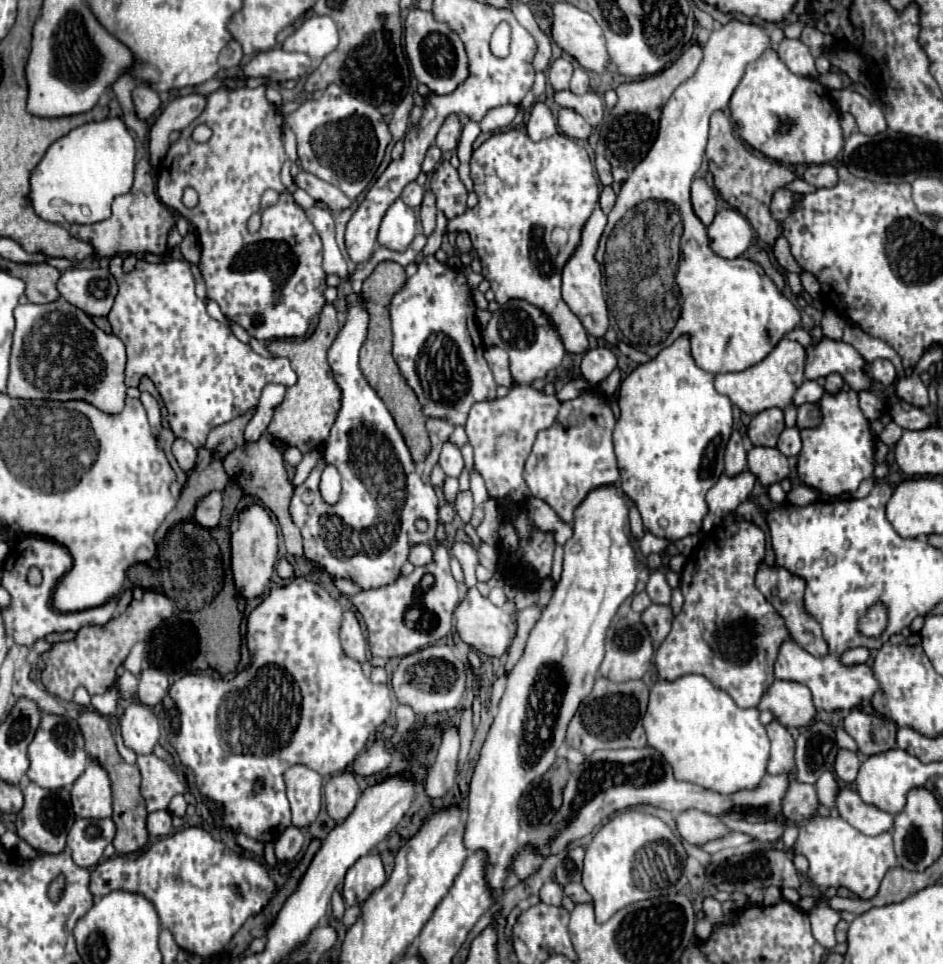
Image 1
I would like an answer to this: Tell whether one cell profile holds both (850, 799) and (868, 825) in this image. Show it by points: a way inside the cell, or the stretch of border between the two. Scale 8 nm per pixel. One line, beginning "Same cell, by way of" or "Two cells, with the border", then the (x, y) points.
Same cell, by way of (867, 825)

